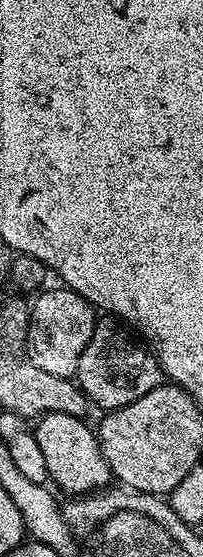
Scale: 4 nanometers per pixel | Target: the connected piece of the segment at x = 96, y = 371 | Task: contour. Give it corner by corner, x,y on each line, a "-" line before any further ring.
109,317
100,318
94,327
88,345
78,358
75,380
88,400
103,411
115,411
132,404
160,386
163,381
162,367
148,348
138,340
133,341
128,330

